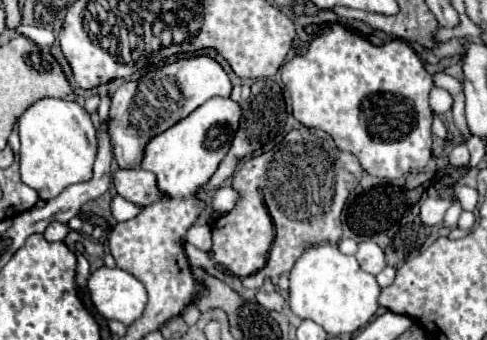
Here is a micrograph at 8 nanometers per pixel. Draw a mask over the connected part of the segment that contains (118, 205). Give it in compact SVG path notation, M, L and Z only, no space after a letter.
M114 196L110 208L112 208L112 216L114 216L118 222L122 222L122 220L130 220L130 218L134 218L134 216L140 212L138 206L134 206L132 202L124 200L122 196Z

